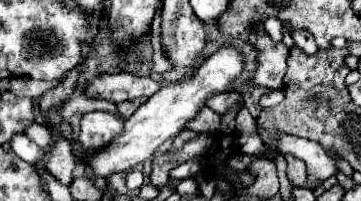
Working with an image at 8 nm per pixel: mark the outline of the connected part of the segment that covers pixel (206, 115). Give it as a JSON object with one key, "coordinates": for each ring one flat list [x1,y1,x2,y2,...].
{"coordinates":[[205,107,199,111,199,114,187,123,186,129,199,132,213,133,219,130,221,117,210,108]]}

